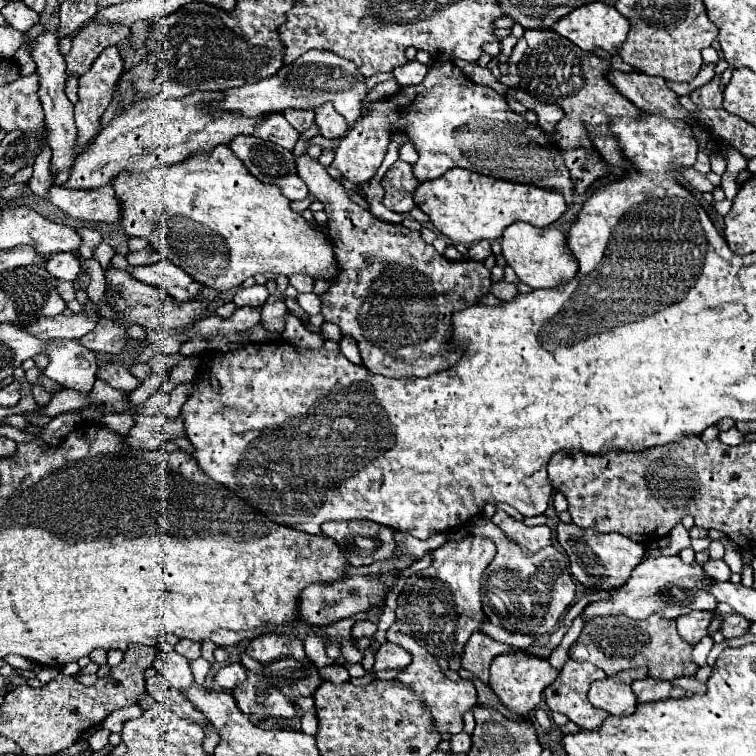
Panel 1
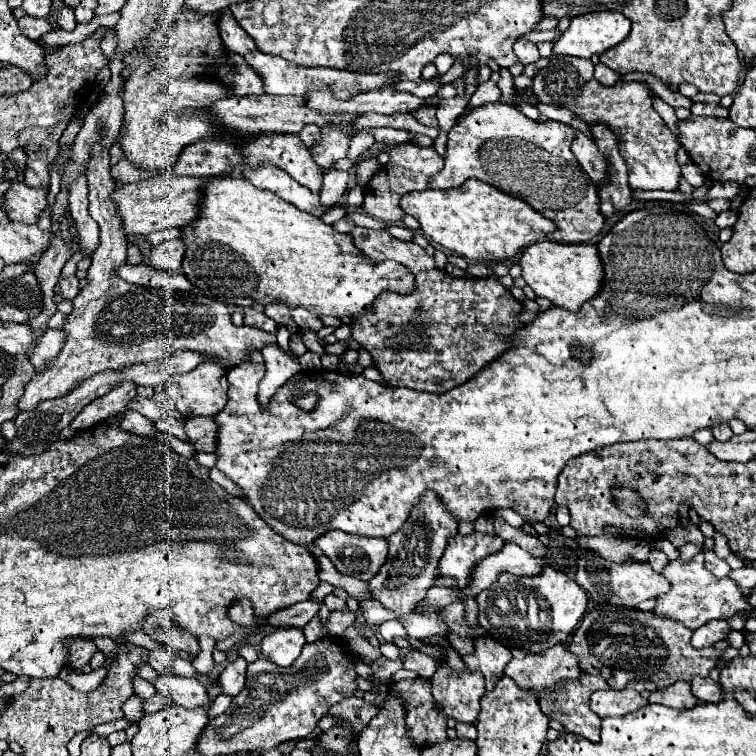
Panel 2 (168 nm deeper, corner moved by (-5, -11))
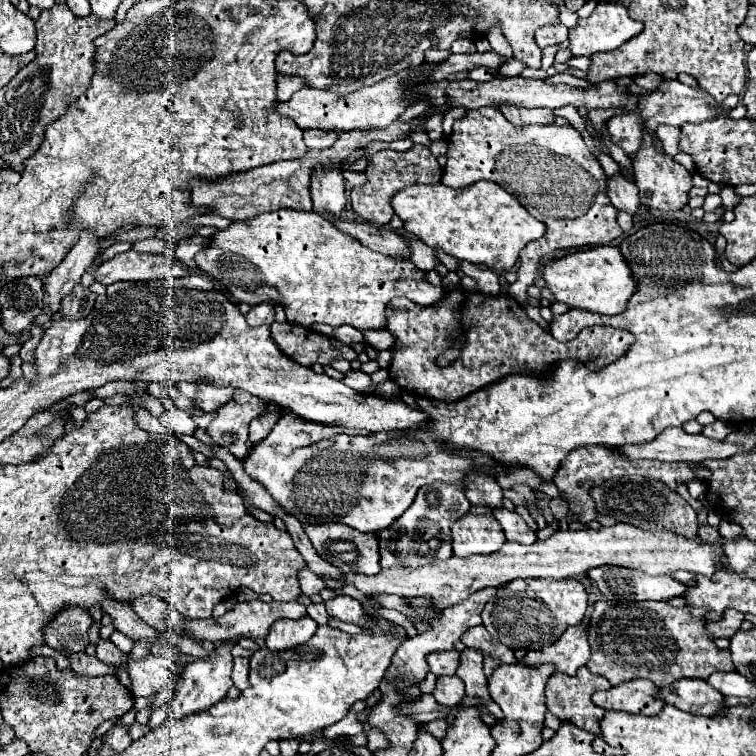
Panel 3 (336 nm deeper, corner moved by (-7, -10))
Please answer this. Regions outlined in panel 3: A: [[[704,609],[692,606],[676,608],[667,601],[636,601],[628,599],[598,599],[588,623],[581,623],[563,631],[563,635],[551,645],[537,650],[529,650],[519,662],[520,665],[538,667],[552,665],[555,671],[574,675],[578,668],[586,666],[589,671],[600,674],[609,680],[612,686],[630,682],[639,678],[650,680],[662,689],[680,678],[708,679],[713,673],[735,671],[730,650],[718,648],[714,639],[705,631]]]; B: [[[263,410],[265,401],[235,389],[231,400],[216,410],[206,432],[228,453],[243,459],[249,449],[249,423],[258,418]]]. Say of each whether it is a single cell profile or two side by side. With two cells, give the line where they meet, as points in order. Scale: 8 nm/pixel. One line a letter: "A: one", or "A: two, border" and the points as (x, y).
A: two, border (587, 623), (585, 628), (586, 639), (589, 644), (589, 659), (586, 665)
B: one

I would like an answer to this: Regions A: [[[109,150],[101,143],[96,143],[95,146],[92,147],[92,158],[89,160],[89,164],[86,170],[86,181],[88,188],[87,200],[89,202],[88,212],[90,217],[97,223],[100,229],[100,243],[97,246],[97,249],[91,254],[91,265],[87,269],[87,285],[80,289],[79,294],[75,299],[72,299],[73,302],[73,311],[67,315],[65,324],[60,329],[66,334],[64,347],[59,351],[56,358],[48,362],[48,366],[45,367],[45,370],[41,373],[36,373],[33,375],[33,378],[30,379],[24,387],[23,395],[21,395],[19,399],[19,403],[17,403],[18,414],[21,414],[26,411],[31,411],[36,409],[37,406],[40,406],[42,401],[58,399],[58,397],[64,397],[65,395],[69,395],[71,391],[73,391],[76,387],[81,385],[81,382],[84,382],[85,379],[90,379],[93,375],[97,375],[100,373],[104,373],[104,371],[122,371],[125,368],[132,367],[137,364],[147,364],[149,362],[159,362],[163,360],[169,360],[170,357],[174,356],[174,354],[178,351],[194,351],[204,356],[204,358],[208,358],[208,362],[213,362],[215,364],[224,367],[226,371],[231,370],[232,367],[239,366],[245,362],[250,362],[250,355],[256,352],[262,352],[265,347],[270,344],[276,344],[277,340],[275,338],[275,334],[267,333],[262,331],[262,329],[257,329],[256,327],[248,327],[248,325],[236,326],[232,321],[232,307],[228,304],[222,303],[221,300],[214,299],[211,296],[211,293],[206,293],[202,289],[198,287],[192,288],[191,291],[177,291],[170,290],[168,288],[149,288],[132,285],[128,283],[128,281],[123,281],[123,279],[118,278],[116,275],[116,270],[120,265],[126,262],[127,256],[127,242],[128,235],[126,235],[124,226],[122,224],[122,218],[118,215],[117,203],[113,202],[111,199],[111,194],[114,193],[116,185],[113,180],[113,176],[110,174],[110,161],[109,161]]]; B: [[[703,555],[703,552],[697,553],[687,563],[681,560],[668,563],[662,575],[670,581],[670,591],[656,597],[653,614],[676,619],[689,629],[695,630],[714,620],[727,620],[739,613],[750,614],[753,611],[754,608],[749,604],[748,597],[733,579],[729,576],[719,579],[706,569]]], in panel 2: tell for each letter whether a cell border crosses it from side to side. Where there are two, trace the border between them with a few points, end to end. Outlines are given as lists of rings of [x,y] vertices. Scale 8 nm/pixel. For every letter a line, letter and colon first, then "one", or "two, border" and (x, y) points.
A: one
B: one

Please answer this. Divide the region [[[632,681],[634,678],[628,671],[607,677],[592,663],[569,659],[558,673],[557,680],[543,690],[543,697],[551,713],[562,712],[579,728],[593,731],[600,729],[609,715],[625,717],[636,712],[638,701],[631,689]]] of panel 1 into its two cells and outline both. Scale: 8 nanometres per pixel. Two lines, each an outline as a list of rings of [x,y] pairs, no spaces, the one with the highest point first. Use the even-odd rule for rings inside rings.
[[[569,659],[558,673],[557,680],[554,680],[552,685],[548,685],[548,687],[543,690],[545,704],[551,713],[562,712],[572,723],[578,725],[581,729],[584,728],[585,730],[592,731],[600,729],[609,714],[605,712],[605,710],[595,708],[595,706],[588,701],[588,691],[593,682],[605,680],[605,678],[607,678],[605,672],[597,668],[597,666],[594,666],[594,664],[589,662],[575,662]]]
[[[623,671],[605,680],[593,682],[588,691],[588,701],[609,715],[632,716],[638,705],[636,695],[631,689],[632,681],[632,674]]]

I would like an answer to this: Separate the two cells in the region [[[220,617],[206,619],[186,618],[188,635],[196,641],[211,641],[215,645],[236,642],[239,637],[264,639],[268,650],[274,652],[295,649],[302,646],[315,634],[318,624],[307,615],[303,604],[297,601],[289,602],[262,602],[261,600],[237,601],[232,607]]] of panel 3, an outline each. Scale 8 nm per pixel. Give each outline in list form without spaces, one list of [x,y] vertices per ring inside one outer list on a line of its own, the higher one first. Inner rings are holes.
[[[253,599],[245,602],[237,601],[232,608],[232,610],[228,610],[228,612],[216,619],[212,617],[206,619],[186,618],[189,637],[200,642],[209,640],[215,645],[236,642],[239,637],[244,636],[250,640],[265,639],[273,622],[279,619],[296,620],[307,615],[305,606],[297,601],[272,601],[268,603]]]
[[[308,615],[296,620],[279,619],[271,625],[264,646],[274,652],[295,649],[308,642],[317,627],[318,624]]]

